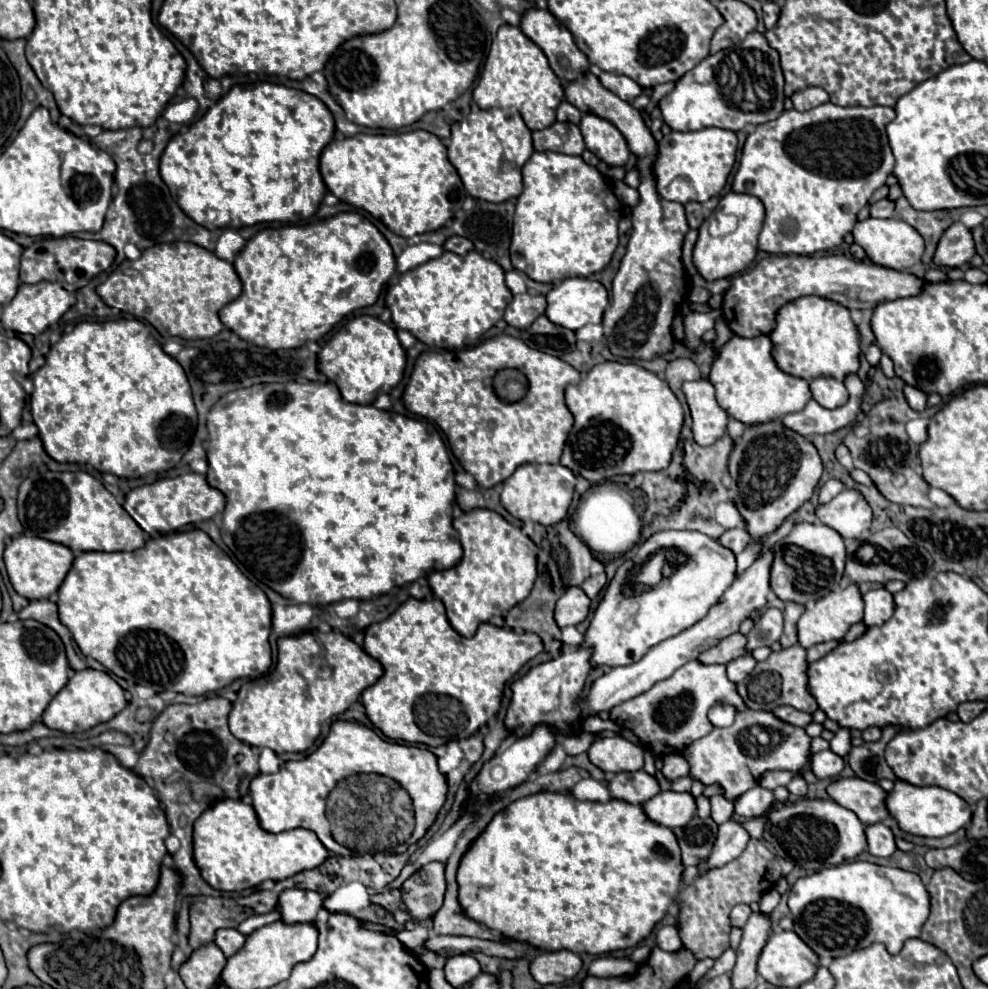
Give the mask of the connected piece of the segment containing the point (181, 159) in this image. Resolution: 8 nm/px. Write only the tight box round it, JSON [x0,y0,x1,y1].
[160,84,334,230]

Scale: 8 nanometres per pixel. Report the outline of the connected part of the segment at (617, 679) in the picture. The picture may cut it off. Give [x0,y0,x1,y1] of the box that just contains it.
[582,552,772,716]

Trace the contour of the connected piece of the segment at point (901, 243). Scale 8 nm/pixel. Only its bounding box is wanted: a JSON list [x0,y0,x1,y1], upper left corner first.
[854,218,924,270]

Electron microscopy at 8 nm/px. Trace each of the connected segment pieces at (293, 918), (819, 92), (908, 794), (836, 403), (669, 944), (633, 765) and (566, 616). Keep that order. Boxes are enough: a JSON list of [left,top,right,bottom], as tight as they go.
[[278,890,324,924],[792,88,828,112],[886,780,972,838],[810,376,848,410],[656,926,682,952],[588,736,644,772],[554,588,590,628]]

